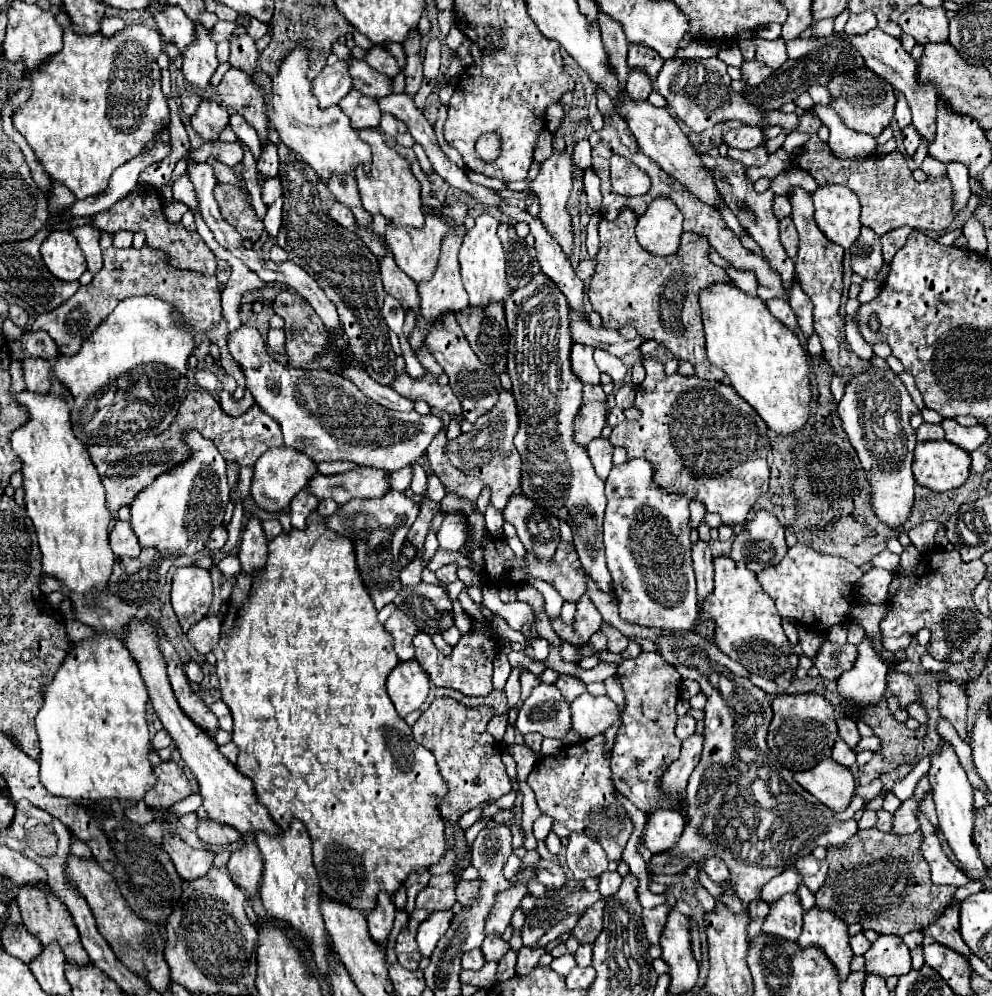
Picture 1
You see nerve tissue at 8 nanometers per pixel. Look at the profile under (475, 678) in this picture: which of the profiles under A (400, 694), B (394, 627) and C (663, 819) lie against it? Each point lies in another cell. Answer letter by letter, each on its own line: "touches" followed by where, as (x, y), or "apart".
A: touches (423, 669)
B: touches (413, 644)
C: apart

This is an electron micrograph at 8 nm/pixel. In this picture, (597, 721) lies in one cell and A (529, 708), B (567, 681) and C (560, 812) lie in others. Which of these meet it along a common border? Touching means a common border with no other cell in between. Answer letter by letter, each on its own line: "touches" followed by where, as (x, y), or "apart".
A: touches (570, 715)
B: touches (578, 696)
C: touches (590, 737)

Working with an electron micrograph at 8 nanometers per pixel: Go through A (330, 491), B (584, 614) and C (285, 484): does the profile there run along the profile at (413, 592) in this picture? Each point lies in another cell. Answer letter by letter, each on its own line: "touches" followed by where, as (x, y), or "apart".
A: apart
B: apart
C: apart

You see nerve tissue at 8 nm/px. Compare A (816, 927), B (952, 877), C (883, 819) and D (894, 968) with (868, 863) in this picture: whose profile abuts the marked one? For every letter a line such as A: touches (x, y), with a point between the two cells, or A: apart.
A: touches (833, 913)
B: touches (929, 866)
C: touches (881, 830)
D: touches (890, 934)

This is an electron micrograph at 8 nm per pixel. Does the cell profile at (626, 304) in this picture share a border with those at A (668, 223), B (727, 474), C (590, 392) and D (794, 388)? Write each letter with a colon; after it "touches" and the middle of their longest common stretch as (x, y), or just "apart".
A: touches (650, 251)
B: touches (706, 379)
C: apart
D: touches (703, 326)

